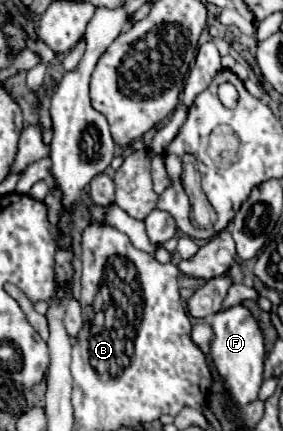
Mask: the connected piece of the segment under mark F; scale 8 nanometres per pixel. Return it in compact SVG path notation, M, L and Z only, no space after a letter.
M237 304L225 312L217 312L211 320L211 326L213 326L215 336L213 336L213 342L209 348L209 356L233 400L231 406L241 408L245 404L255 402L261 382L263 382L263 360L265 360L263 334L259 330L255 318L249 314L249 310L245 306Z

